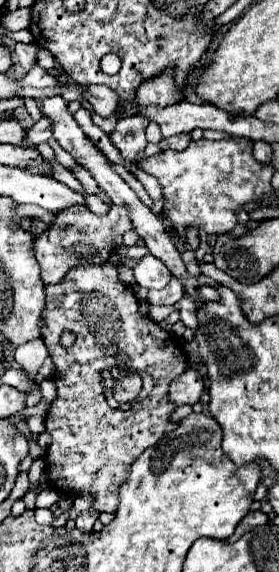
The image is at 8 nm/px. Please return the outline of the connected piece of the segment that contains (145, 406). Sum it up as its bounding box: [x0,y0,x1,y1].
[41,263,187,513]

